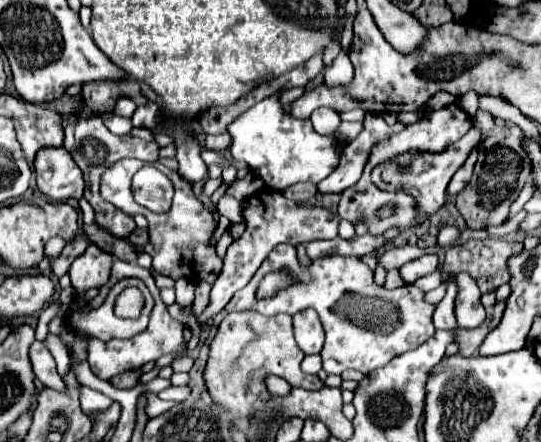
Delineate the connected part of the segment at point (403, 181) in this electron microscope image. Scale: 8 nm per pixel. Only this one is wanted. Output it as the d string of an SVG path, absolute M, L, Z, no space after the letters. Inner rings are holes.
M471 128L461 140L447 146L443 152L413 150L411 156L397 156L395 160L389 160L389 162L375 166L371 172L371 178L381 178L381 188L387 192L405 192L405 194L413 196L415 198L415 210L419 214L425 214L427 218L431 218L445 204L445 190L447 190L451 176L463 166L463 162L467 160L469 152L475 148L477 142L479 142L479 130ZM399 166L409 166L409 174L401 176L397 172Z

